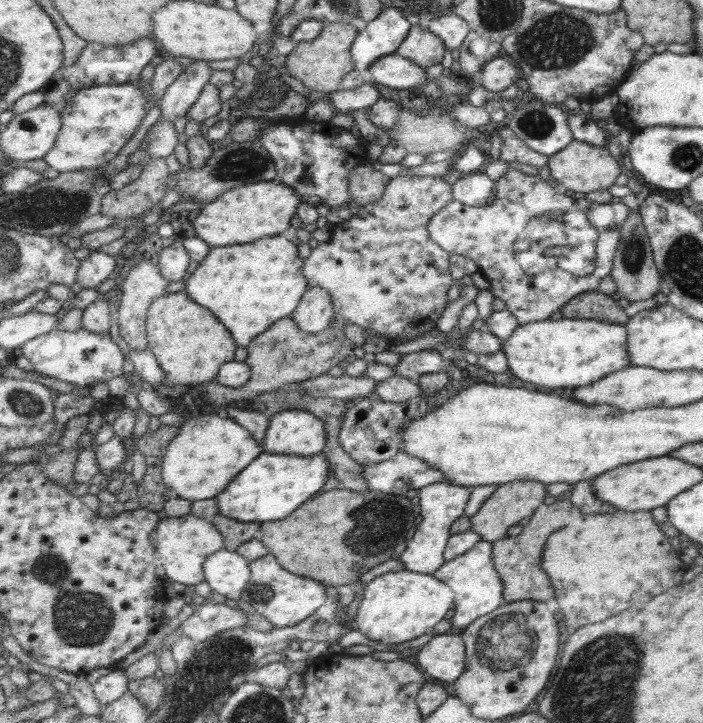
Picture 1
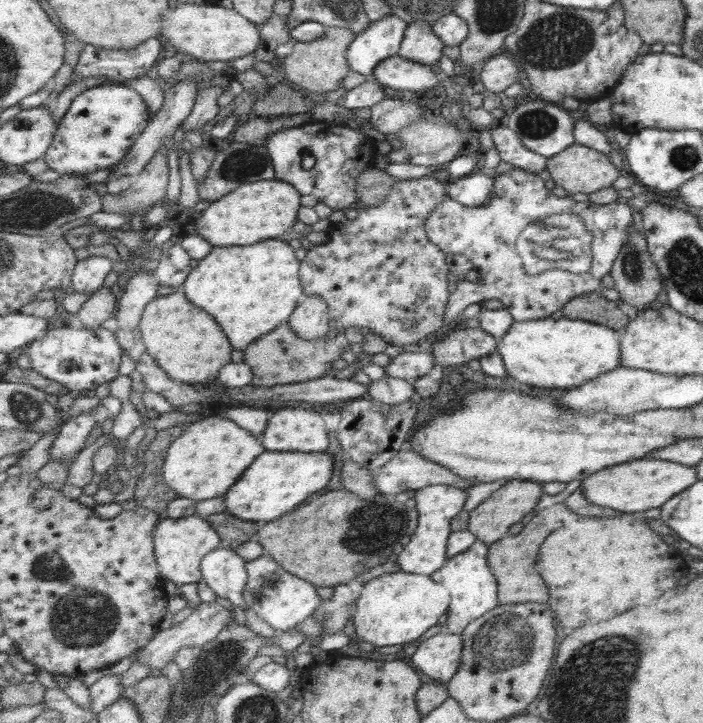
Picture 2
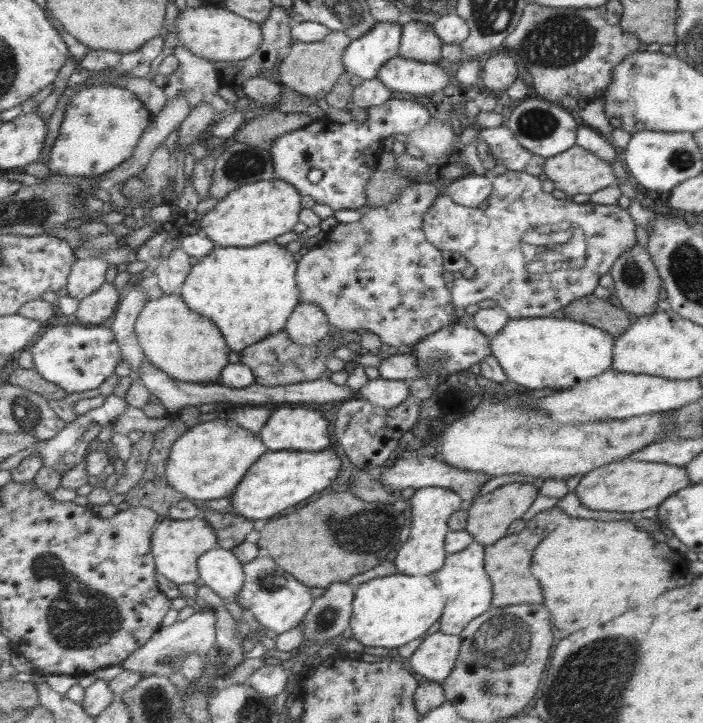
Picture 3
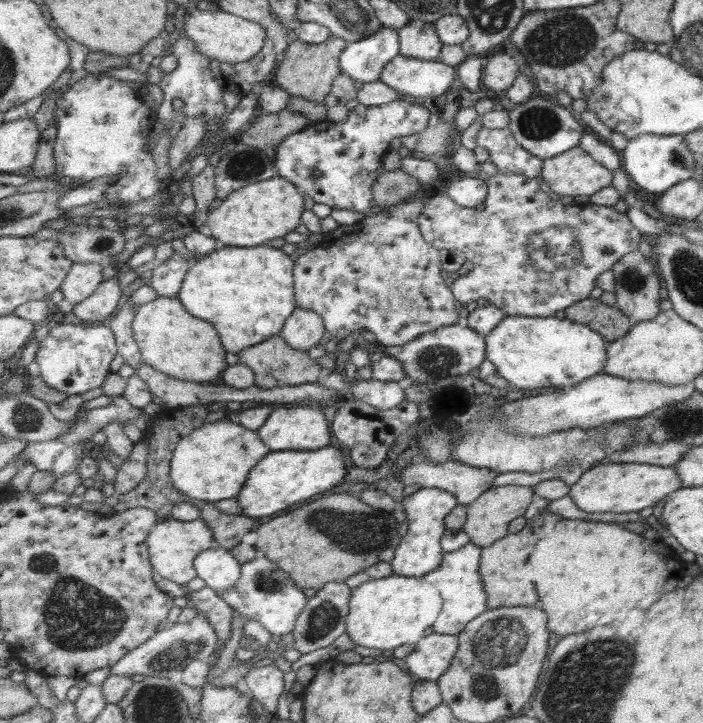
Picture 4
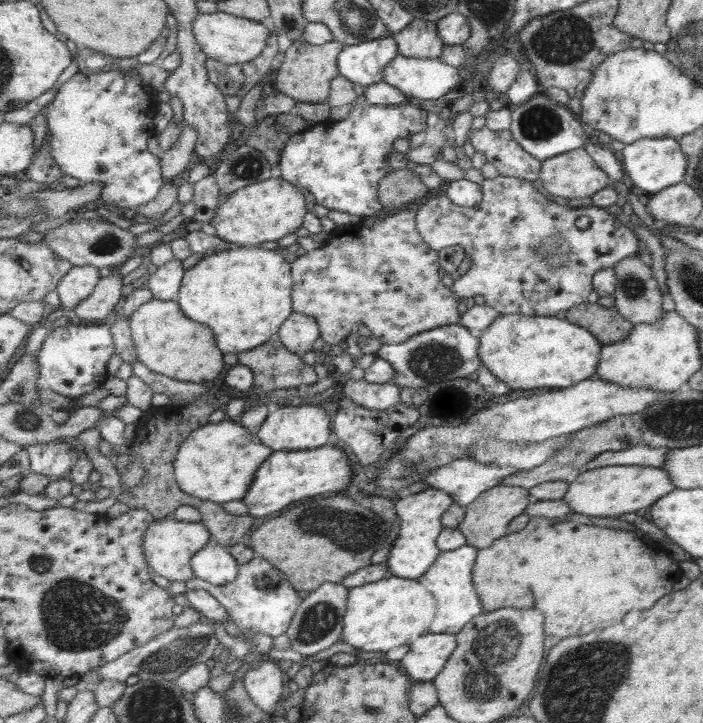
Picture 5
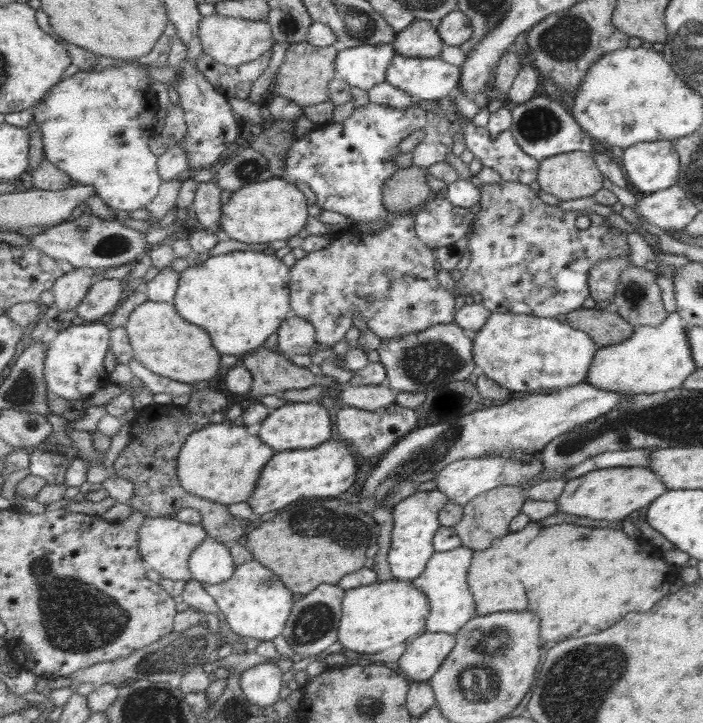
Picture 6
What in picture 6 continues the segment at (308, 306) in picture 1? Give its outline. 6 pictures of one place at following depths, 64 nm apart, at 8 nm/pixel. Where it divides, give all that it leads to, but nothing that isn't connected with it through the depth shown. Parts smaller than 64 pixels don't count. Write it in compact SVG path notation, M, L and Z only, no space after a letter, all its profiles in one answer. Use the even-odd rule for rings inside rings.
M296 314L290 316L276 333L278 334L277 348L289 356L310 355L312 348L319 345L315 326Z

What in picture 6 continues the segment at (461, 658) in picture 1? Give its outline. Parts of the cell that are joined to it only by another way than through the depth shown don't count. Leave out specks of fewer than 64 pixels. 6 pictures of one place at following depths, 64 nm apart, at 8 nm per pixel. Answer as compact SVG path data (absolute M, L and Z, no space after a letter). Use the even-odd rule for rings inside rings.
M427 630L407 645L397 661L398 671L411 681L429 681L456 646L455 635Z

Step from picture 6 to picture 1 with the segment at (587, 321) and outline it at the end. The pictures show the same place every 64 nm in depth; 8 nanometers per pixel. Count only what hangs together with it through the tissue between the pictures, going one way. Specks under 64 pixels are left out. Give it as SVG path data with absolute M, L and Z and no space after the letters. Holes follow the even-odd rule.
M597 290L585 291L569 299L561 307L559 315L573 320L597 320L621 325L624 325L628 319L623 308L617 305L617 301Z

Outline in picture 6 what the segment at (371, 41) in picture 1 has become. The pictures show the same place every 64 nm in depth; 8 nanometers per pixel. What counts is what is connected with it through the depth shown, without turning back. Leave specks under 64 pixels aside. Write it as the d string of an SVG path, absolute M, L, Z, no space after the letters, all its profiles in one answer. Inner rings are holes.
M364 44L341 50L336 58L338 77L364 91L388 81L388 70L398 52L389 44Z

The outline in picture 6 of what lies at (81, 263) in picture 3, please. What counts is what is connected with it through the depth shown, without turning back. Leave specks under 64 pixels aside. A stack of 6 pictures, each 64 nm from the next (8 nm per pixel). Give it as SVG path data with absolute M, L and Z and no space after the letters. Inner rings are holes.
M76 268L56 280L51 290L59 311L76 310L93 286L94 268Z

